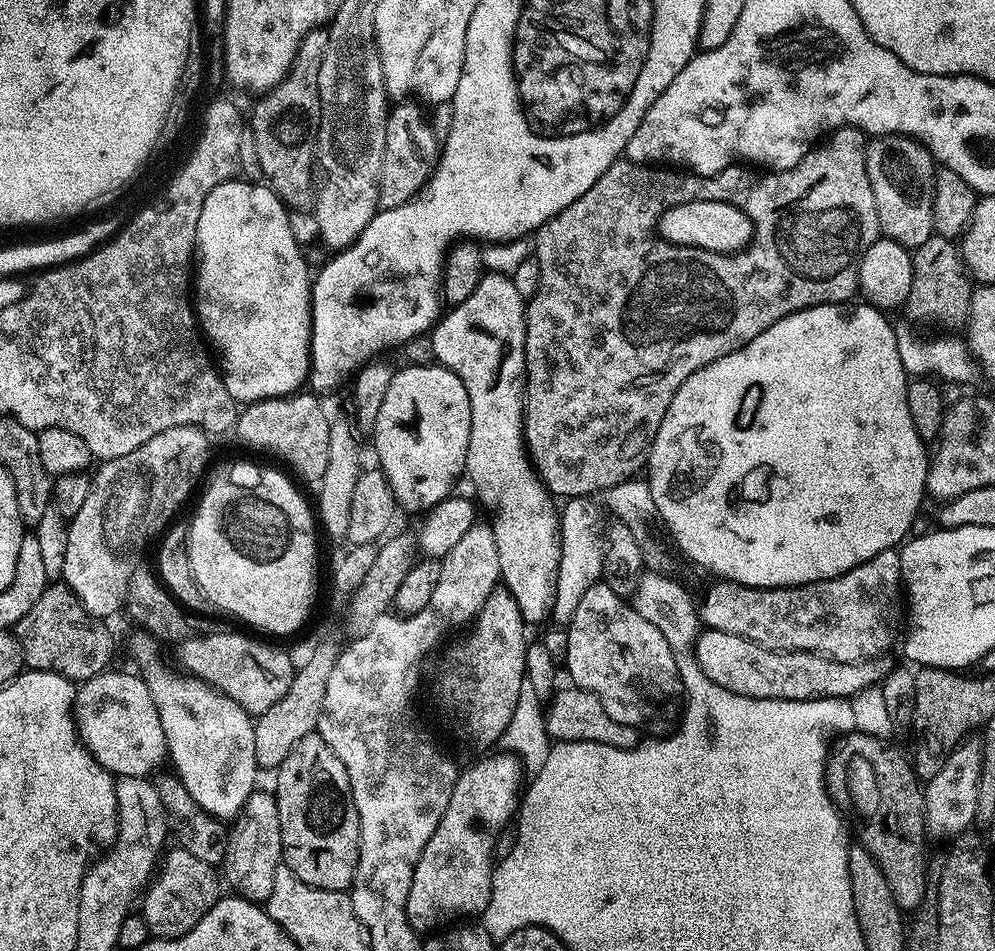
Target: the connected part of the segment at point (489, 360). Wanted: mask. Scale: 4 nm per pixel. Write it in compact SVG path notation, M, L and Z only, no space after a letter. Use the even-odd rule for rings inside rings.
M486 274L480 280L478 290L474 290L466 302L449 307L437 319L430 335L437 361L458 374L466 386L466 394L470 394L470 446L464 463L466 476L476 487L475 499L496 508L496 517L490 520L490 527L498 546L500 577L518 602L525 625L532 626L549 619L554 602L560 561L560 512L557 501L532 466L524 438L525 311L526 297L518 294L511 276Z

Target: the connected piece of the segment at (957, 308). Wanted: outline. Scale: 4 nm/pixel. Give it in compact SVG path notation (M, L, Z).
M933 235L922 242L912 252L912 265L914 266L914 282L910 282L910 294L906 298L903 311L908 312L912 320L920 324L937 324L940 328L963 329L968 322L968 311L972 301L973 281L970 279L963 260L960 259L960 249L949 237Z

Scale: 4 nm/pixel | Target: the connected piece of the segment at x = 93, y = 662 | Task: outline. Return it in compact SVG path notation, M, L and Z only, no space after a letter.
M63 582L49 583L48 589L30 606L30 614L20 619L18 635L24 647L24 662L29 669L38 672L56 672L60 676L73 682L83 682L98 673L105 671L112 660L112 651L116 644L112 641L112 632L107 628L103 619L94 617L89 613L79 597Z

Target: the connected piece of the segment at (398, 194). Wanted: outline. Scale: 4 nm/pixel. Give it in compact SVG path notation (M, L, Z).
M400 102L389 111L386 122L386 150L382 154L382 170L378 182L378 205L380 208L393 208L402 206L410 198L420 193L420 189L428 183L438 159L438 136L432 133L428 120L424 117L425 109L416 102Z

